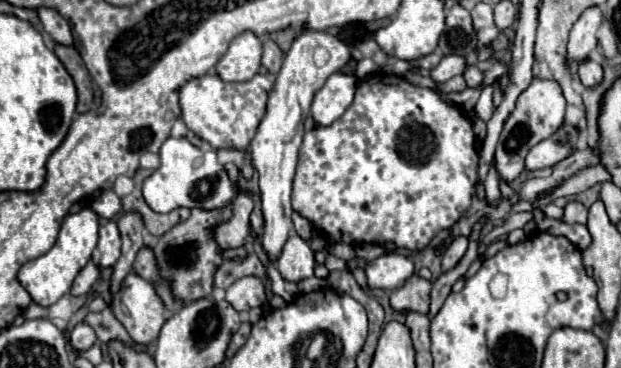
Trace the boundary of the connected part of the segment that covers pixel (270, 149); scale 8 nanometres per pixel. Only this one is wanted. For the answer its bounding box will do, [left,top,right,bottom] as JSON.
[250,28,350,260]

